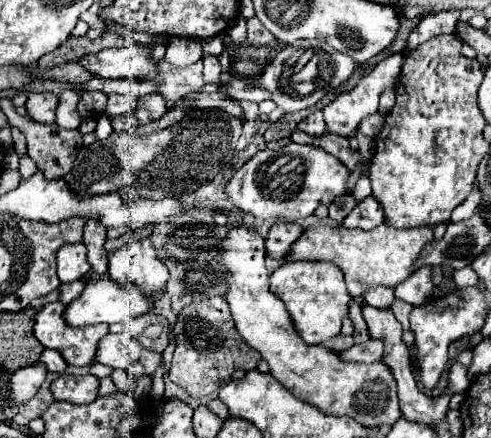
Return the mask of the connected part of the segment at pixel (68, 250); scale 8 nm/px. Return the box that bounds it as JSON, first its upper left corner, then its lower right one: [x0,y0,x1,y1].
[58,243,90,283]

